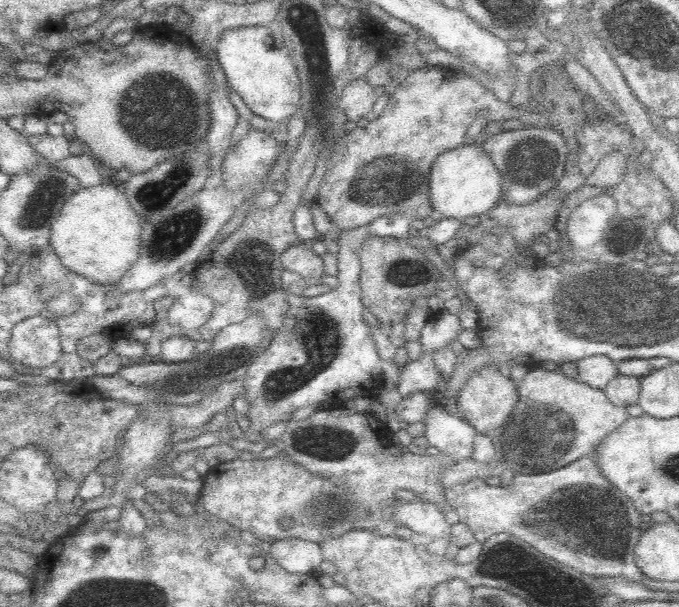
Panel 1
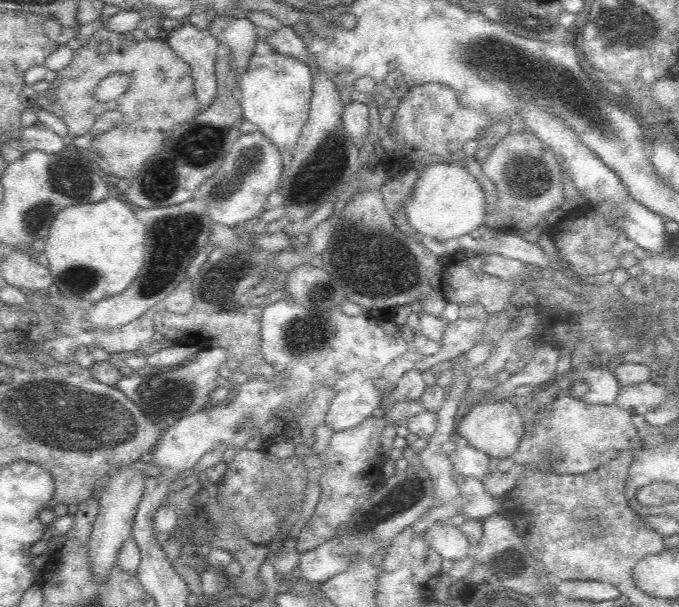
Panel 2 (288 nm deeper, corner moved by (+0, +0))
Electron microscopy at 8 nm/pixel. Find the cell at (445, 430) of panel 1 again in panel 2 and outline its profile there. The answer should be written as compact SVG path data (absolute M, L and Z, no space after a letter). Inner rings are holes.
M470 444L466 448L456 446L450 460L454 462L454 472L460 472L462 478L476 478L482 482L490 472L490 458L484 452L474 450Z

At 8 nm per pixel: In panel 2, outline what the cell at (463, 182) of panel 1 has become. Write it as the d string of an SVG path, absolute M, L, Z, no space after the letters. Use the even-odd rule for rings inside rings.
M462 158L450 164L434 164L428 168L420 168L418 172L418 182L414 184L410 196L404 202L404 216L408 218L416 234L422 234L428 240L446 242L484 226L488 202L478 180L468 174Z

